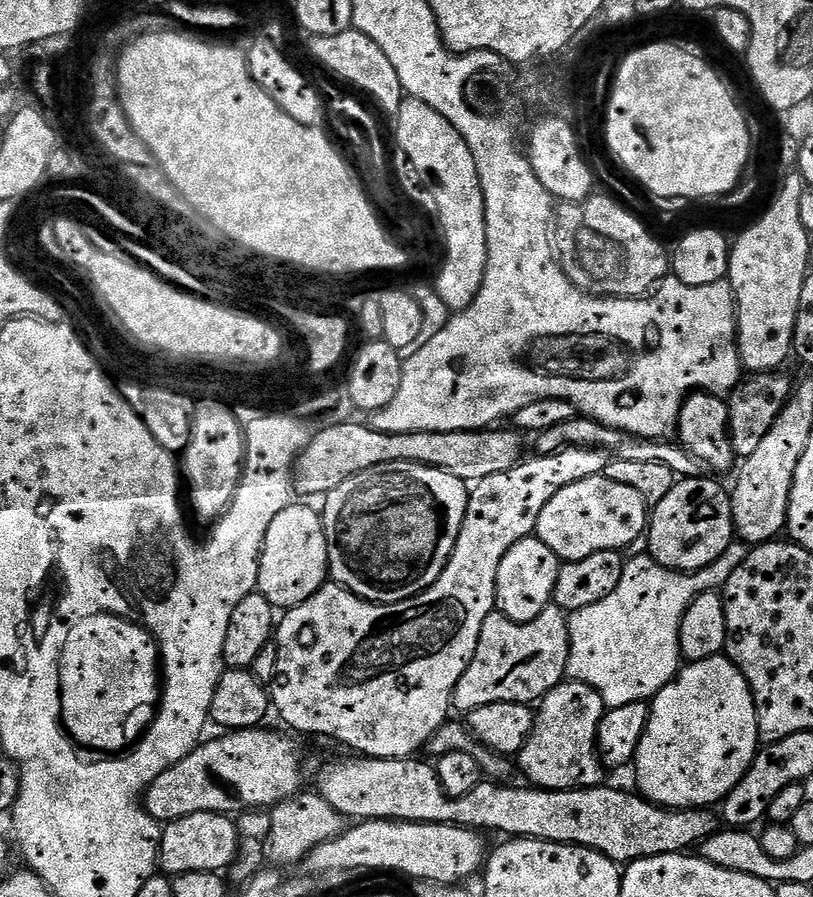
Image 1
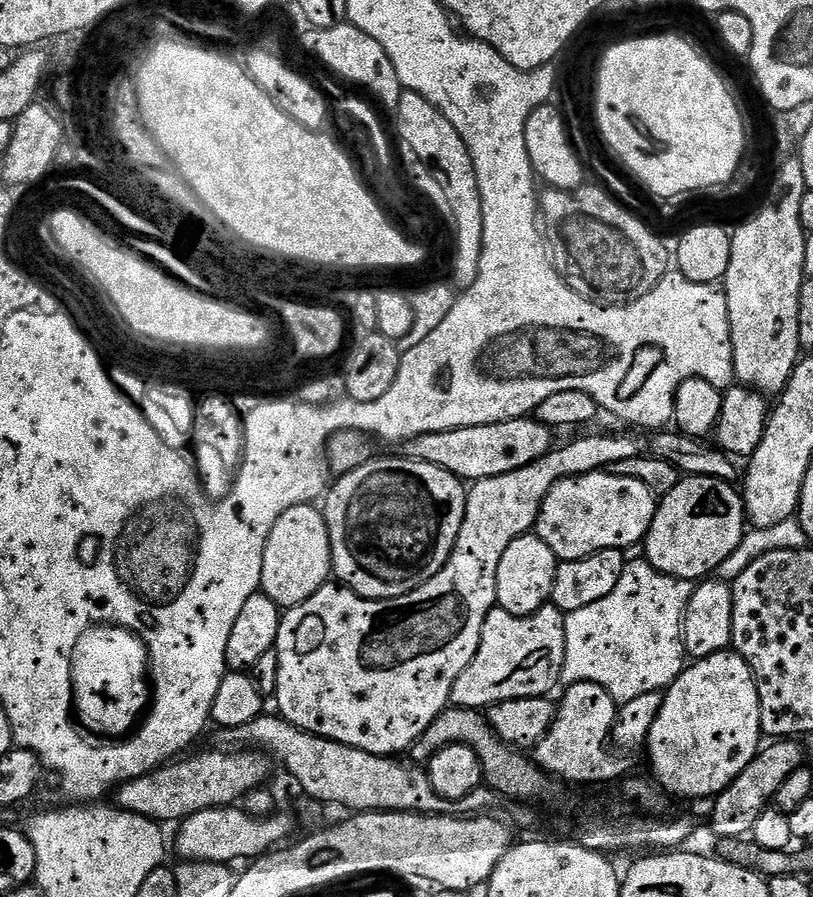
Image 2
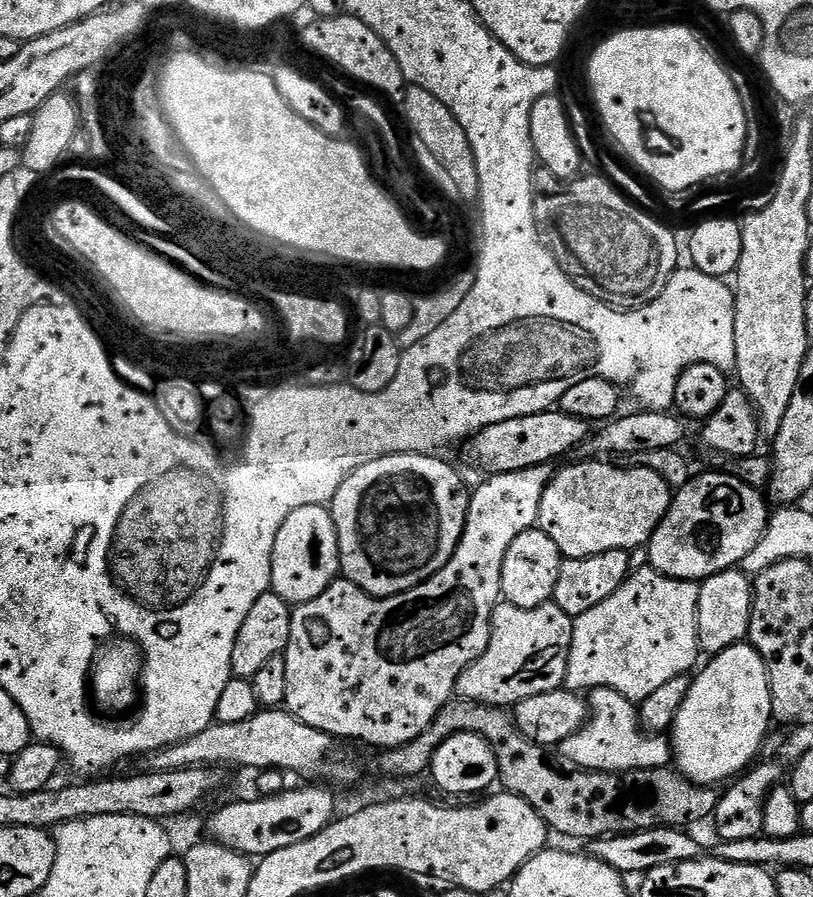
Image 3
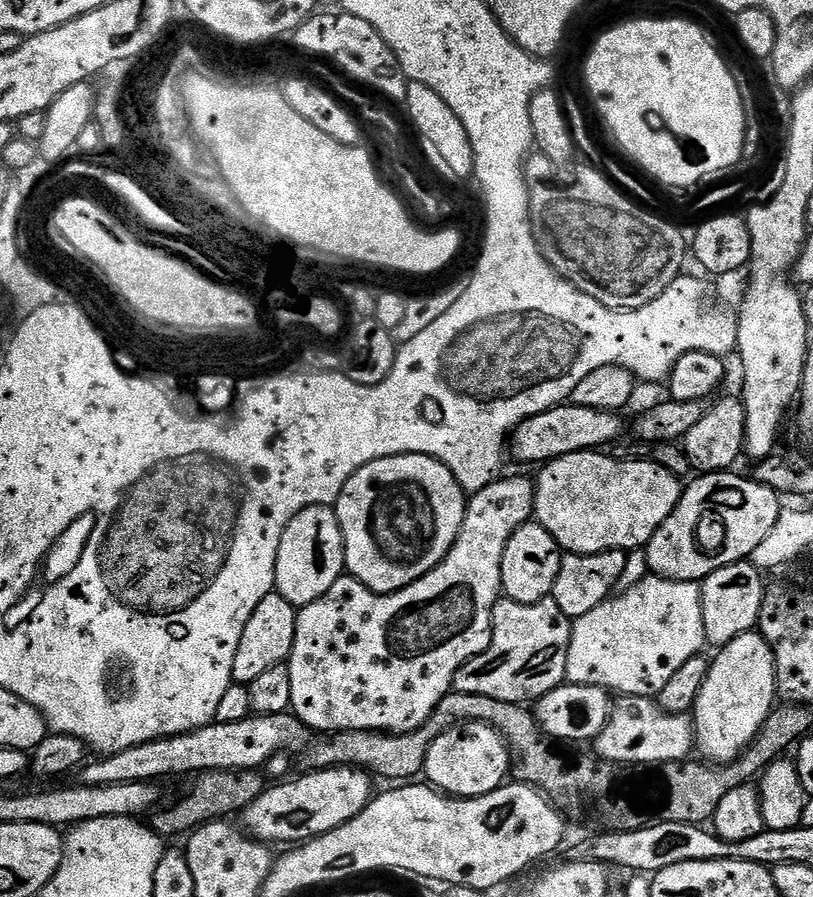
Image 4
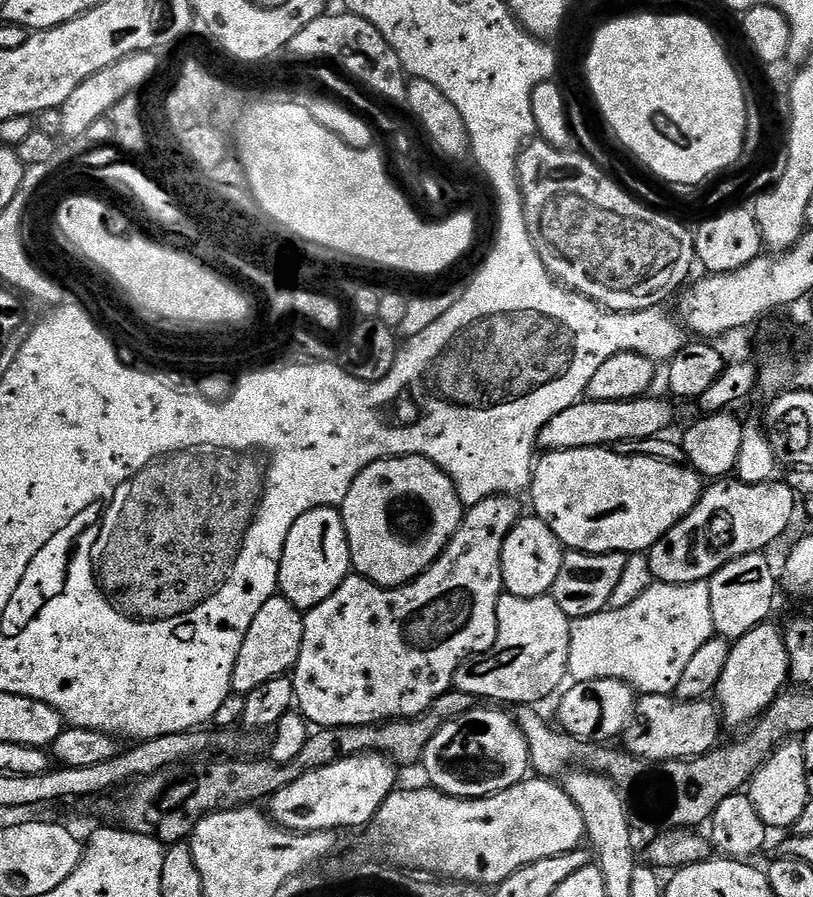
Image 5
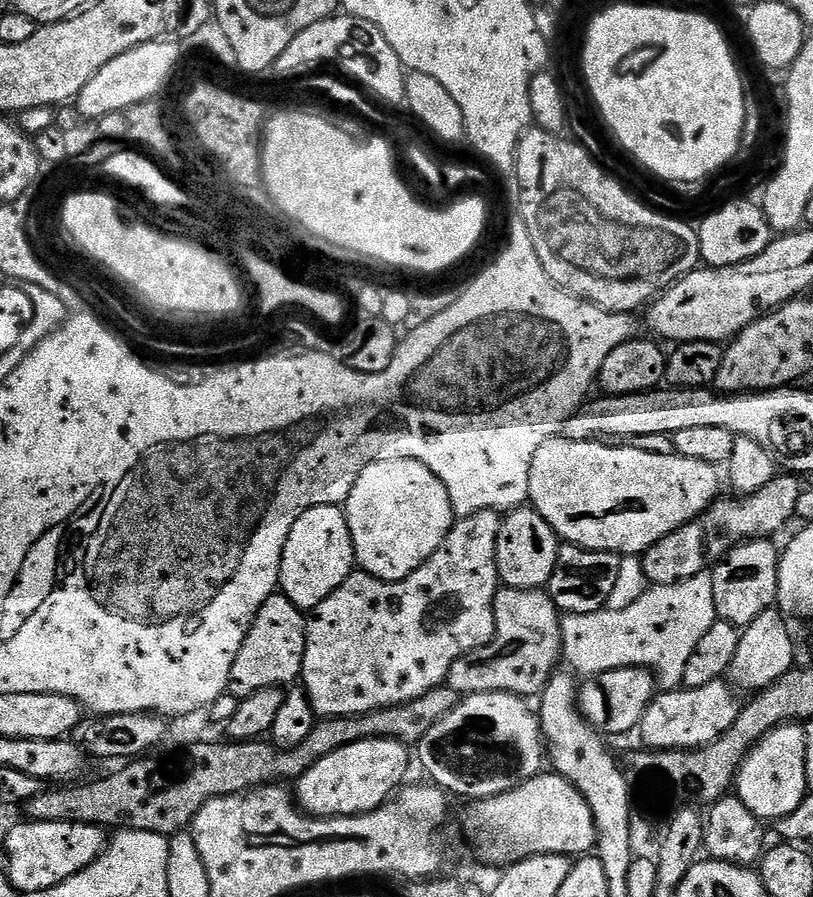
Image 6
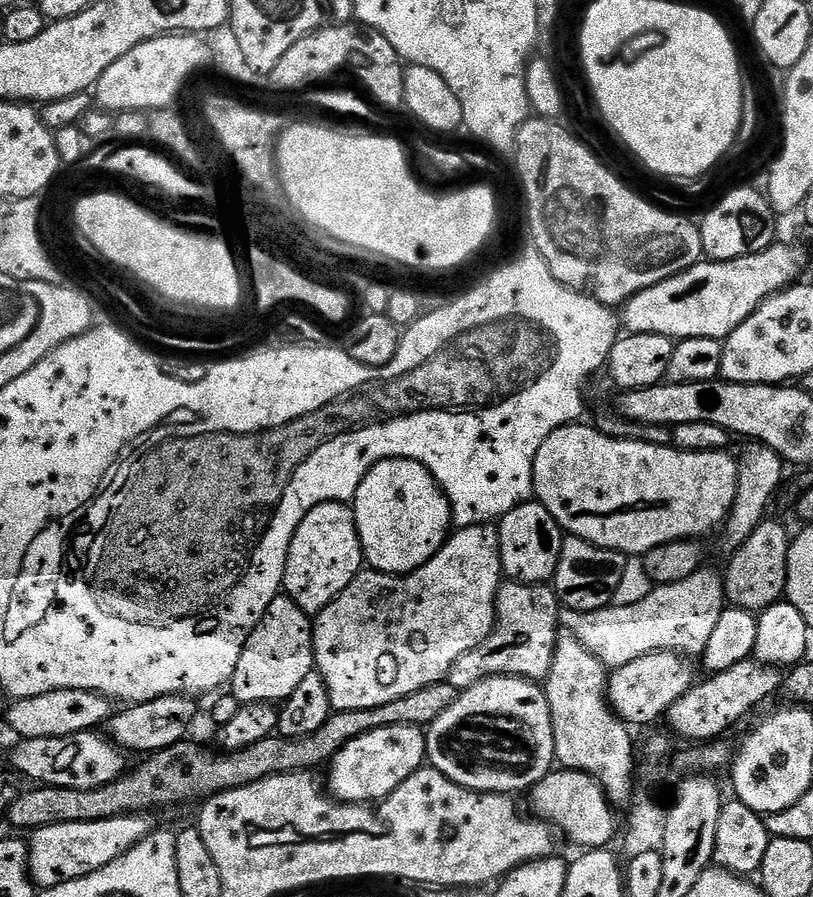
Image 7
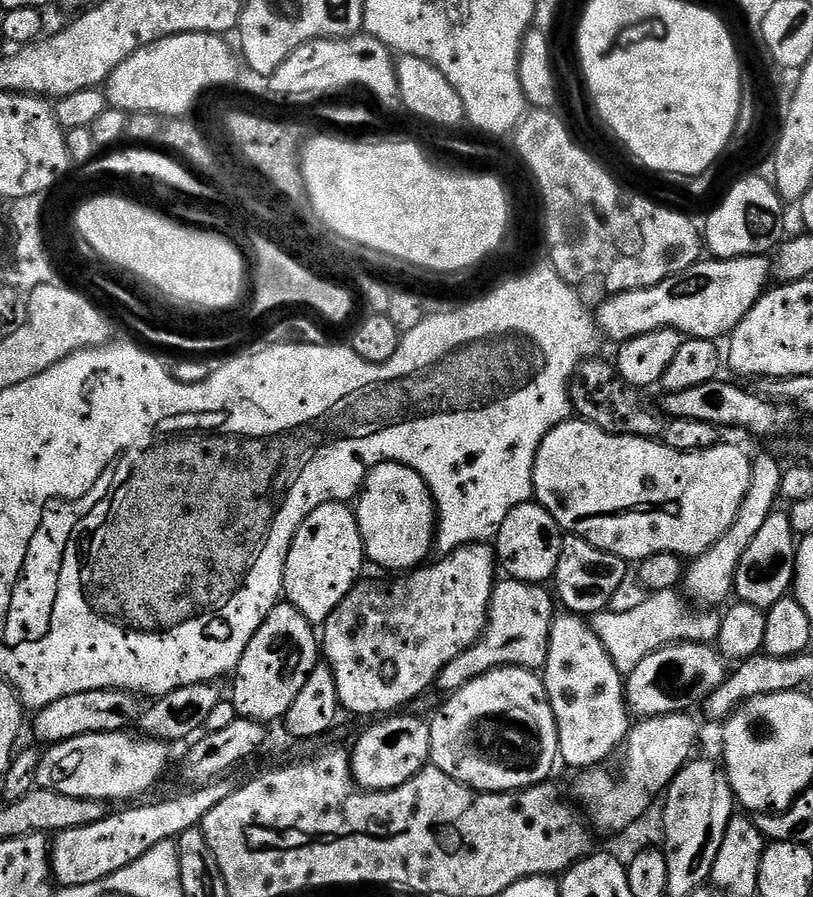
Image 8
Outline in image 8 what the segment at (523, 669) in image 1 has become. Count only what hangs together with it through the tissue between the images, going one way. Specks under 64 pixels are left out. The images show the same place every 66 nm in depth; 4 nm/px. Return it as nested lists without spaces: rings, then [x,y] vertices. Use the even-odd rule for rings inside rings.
[[[501,579],[496,587],[492,589],[492,600],[488,603],[488,625],[484,628],[484,632],[475,644],[471,644],[450,662],[446,662],[446,666],[442,666],[442,670],[436,675],[435,687],[437,689],[441,688],[444,694],[451,694],[462,686],[466,686],[466,682],[470,682],[495,668],[515,666],[533,670],[543,669],[548,657],[548,639],[550,638],[550,630],[554,619],[554,611],[552,612],[554,596],[549,589],[549,593],[546,589],[547,587],[538,584],[527,584],[521,580]]]

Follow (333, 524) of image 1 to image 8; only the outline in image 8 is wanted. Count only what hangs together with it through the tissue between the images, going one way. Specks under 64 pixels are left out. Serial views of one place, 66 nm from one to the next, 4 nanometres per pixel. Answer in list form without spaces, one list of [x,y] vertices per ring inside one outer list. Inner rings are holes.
[[[377,462],[364,480],[354,511],[360,537],[364,540],[364,554],[371,563],[373,560],[378,567],[389,568],[392,574],[404,574],[421,567],[429,559],[428,551],[433,551],[436,539],[436,503],[424,479],[410,466],[399,462]]]

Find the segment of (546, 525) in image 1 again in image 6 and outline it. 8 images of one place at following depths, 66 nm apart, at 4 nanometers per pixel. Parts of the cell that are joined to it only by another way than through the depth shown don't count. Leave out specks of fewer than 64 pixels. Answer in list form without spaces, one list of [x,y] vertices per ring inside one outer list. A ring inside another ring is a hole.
[[[557,434],[550,437],[542,446],[538,446],[538,454],[534,454],[534,462],[530,466],[530,490],[528,499],[531,507],[535,508],[542,518],[554,529],[556,535],[561,541],[569,544],[577,544],[579,548],[589,548],[599,552],[615,552],[621,558],[627,556],[639,557],[647,552],[650,546],[654,546],[666,534],[686,526],[694,518],[701,516],[711,504],[716,503],[720,492],[720,480],[722,484],[722,472],[719,467],[710,462],[700,462],[698,458],[686,458],[679,454],[671,456],[670,454],[650,454],[650,450],[634,450],[626,448],[616,442],[601,442],[600,440],[570,440],[567,435]]]

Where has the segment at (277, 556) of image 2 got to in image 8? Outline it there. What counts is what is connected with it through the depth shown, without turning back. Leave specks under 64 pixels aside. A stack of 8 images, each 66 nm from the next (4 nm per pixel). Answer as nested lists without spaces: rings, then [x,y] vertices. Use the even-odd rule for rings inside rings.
[[[333,502],[318,506],[300,523],[300,528],[294,534],[292,545],[284,567],[283,599],[294,605],[314,626],[323,626],[330,614],[340,605],[342,598],[350,594],[350,590],[361,579],[366,557],[364,540],[360,537],[360,527],[356,521],[355,511],[347,503]]]

